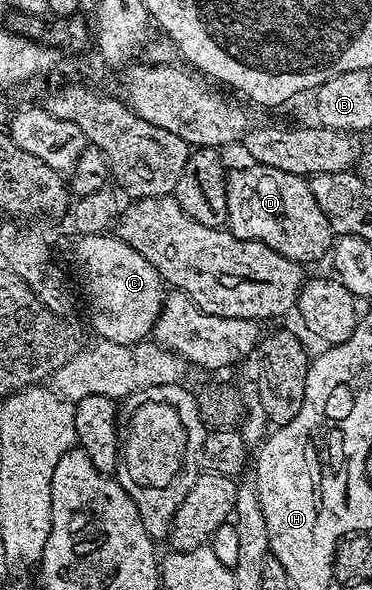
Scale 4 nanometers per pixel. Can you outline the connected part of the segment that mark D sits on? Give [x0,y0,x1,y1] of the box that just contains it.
[226,163,335,266]

